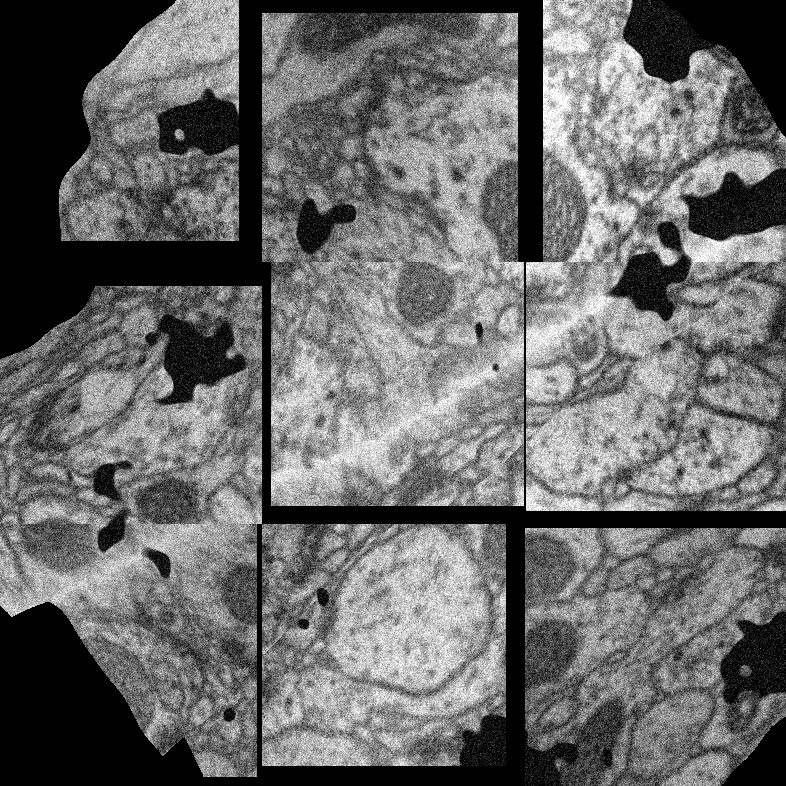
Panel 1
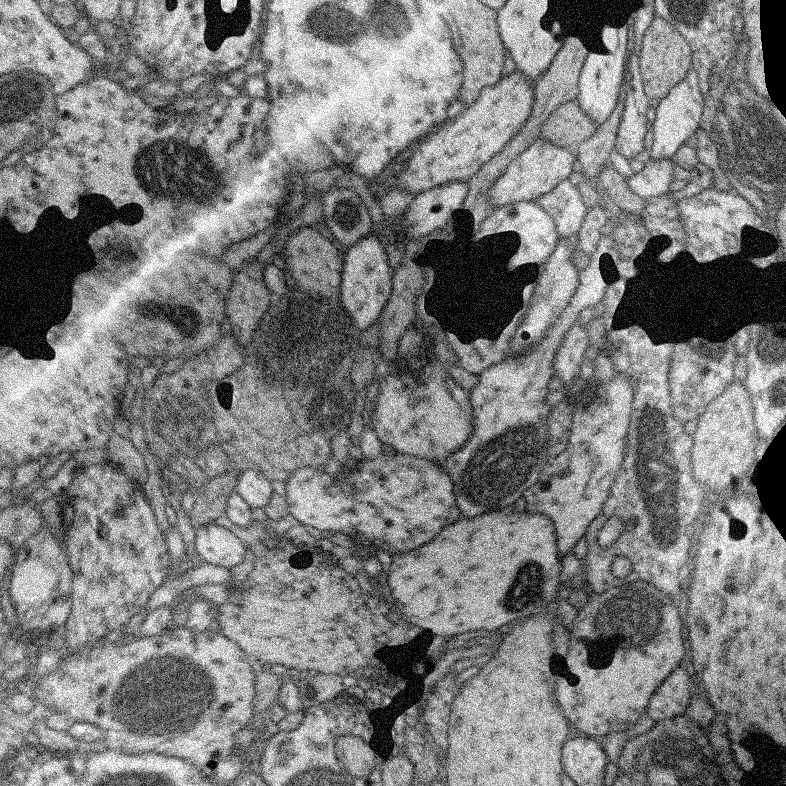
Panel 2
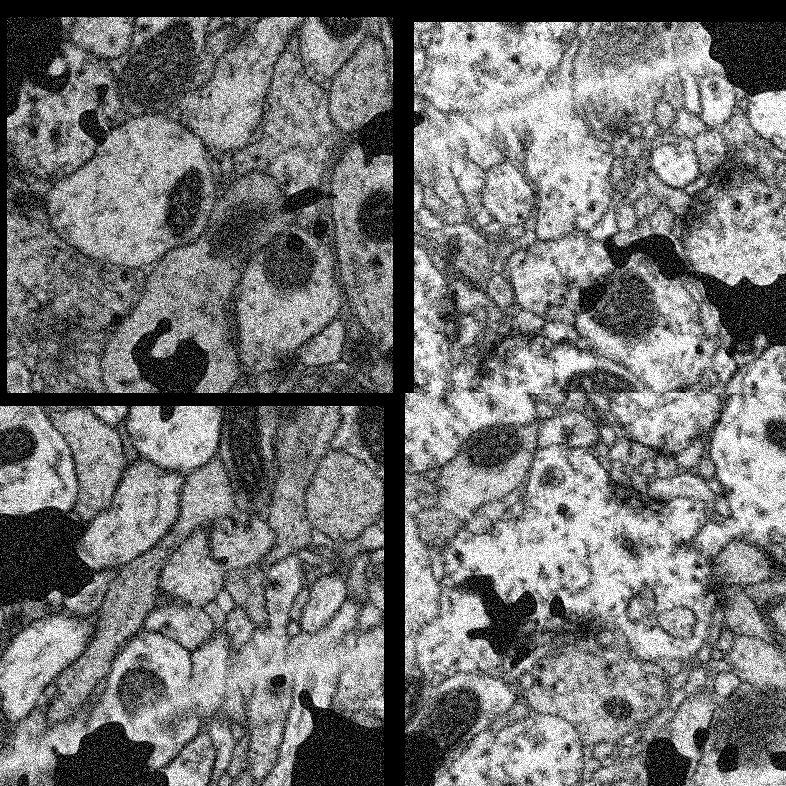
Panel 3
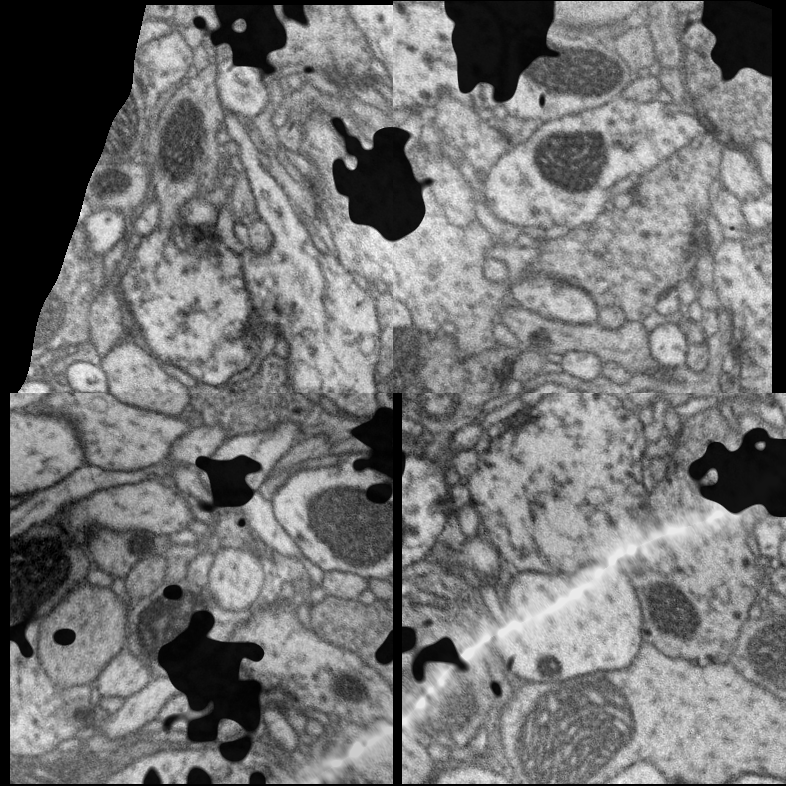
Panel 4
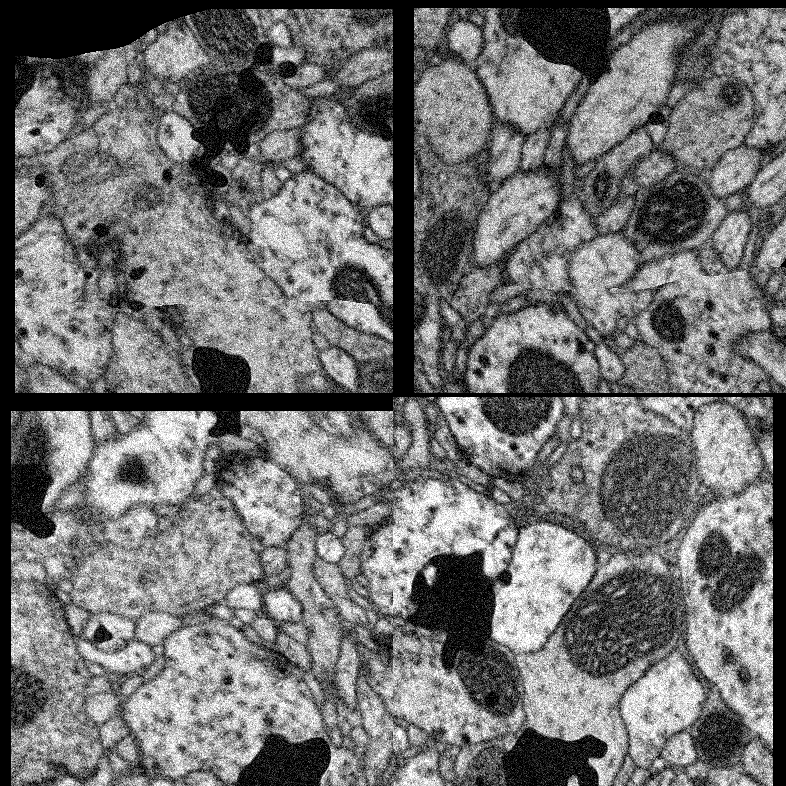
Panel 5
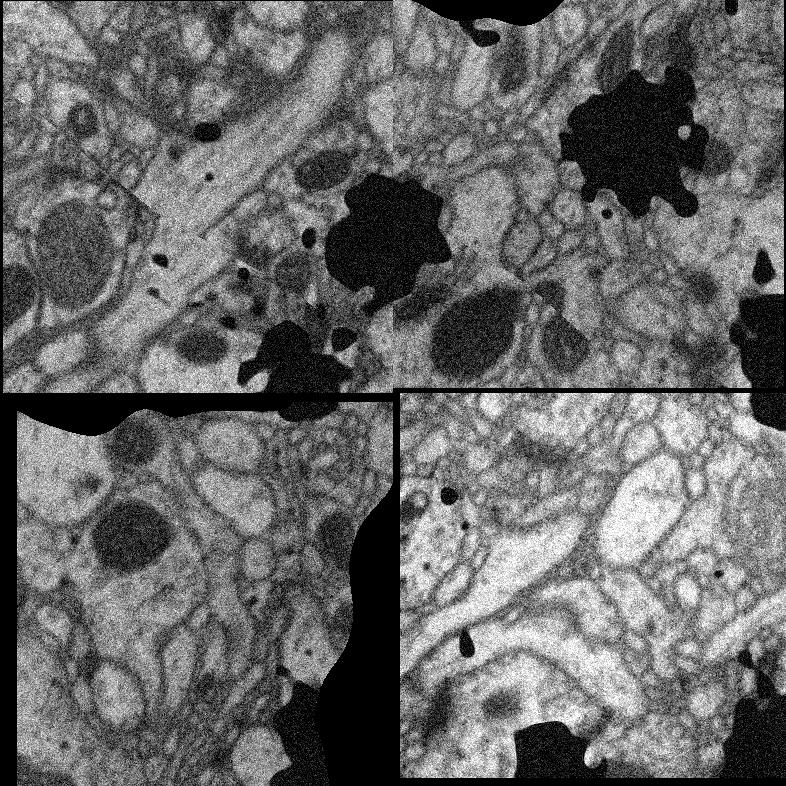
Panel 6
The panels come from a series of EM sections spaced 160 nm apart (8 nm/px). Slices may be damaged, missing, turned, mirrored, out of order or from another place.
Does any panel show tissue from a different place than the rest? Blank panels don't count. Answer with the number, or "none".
6

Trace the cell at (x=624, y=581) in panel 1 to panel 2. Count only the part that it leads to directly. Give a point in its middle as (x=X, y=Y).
(x=570, y=359)

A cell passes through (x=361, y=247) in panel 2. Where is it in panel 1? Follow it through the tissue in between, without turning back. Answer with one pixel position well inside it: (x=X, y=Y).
(x=556, y=386)

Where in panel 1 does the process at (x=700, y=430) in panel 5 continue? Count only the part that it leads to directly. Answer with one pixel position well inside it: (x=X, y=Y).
(x=673, y=724)

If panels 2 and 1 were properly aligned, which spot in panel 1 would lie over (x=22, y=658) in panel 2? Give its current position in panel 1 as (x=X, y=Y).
(x=33, y=435)

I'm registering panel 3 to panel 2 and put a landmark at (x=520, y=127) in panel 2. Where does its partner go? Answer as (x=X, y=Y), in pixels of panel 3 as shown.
(x=145, y=546)

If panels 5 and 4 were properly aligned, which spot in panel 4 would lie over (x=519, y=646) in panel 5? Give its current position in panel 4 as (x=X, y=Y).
(x=624, y=643)

